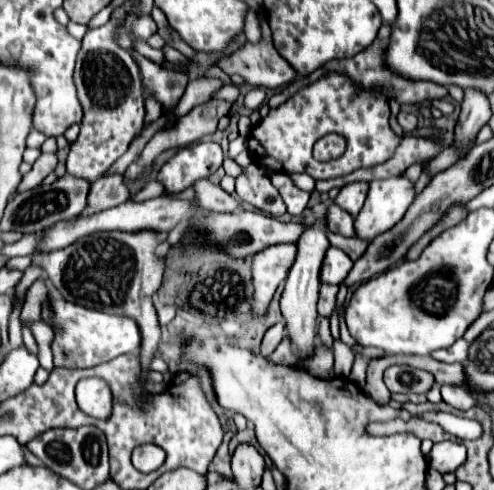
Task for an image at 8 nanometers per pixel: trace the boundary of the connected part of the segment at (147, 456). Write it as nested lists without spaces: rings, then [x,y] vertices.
[[[140,444],[140,446],[134,448],[131,462],[136,470],[150,473],[162,466],[164,458],[166,458],[166,452],[160,446],[156,446],[156,444]]]

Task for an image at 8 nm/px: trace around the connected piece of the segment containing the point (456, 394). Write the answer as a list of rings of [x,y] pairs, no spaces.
[[[444,384],[442,386],[442,398],[450,406],[454,406],[458,410],[468,410],[468,408],[472,408],[472,406],[478,404],[476,398],[474,398],[474,394],[468,388],[464,388],[464,386],[446,386]]]

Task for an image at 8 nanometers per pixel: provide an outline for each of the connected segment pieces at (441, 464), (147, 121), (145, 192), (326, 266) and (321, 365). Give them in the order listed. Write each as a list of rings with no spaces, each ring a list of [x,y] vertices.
[[[456,440],[438,442],[432,446],[432,450],[428,454],[430,468],[438,470],[440,474],[456,472],[456,468],[462,466],[464,460],[466,460],[466,446],[462,442],[456,442]]]
[[[146,98],[146,118],[144,118],[144,128],[150,126],[152,122],[156,122],[160,116],[162,116],[162,106],[160,106],[156,100]]]
[[[150,180],[140,192],[136,192],[136,194],[132,194],[130,196],[130,200],[132,202],[142,202],[142,200],[148,200],[148,198],[152,198],[152,196],[160,196],[162,194],[162,186],[156,182],[156,180]]]
[[[330,246],[326,252],[326,258],[322,262],[322,270],[320,270],[320,280],[324,284],[342,284],[342,280],[348,276],[348,272],[352,270],[352,260],[348,258],[346,252],[340,252],[340,248]]]
[[[318,338],[314,350],[316,352],[306,358],[304,368],[310,372],[310,366],[314,366],[312,374],[318,376],[318,378],[330,378],[330,376],[334,376],[334,368],[332,368],[334,366],[334,354],[332,354],[332,348],[326,348],[320,342],[320,338]]]

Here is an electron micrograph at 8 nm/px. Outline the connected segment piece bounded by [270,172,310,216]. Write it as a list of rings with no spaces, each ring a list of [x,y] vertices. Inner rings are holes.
[[[274,172],[274,174],[270,174],[270,180],[272,180],[272,184],[276,186],[276,190],[280,192],[280,196],[284,198],[284,202],[286,202],[286,206],[288,206],[288,212],[290,212],[292,216],[300,216],[302,210],[304,210],[306,204],[308,204],[310,194],[304,192],[304,190],[300,190],[300,188],[296,188],[288,174],[276,174],[276,172]]]

